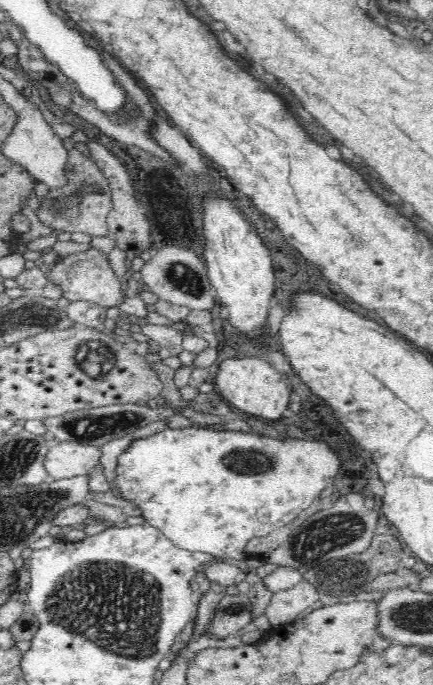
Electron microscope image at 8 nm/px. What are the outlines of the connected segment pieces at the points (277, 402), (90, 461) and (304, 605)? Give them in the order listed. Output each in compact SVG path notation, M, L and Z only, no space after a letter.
M239 354L236 358L224 358L218 362L218 367L211 369L212 382L218 389L218 393L226 398L226 402L232 403L248 415L262 416L265 420L275 421L283 419L281 416L288 407L289 389L277 372L270 364L263 362L251 355Z
M87 440L51 443L45 456L47 473L53 478L79 476L90 472L100 462L100 447Z
M305 580L299 581L291 585L289 588L284 588L272 591L272 596L268 607L266 608L265 615L268 617L269 622L272 625L283 624L290 622L295 616L299 615L304 610L312 610L320 600L321 593Z

